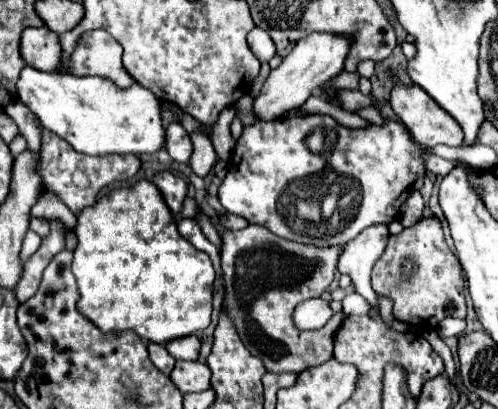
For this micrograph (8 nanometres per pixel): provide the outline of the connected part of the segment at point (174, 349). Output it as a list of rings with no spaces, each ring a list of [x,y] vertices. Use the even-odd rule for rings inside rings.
[[[181,336],[181,338],[171,340],[169,344],[165,344],[169,354],[175,356],[177,360],[197,360],[199,346],[201,344],[199,344],[197,336]]]

